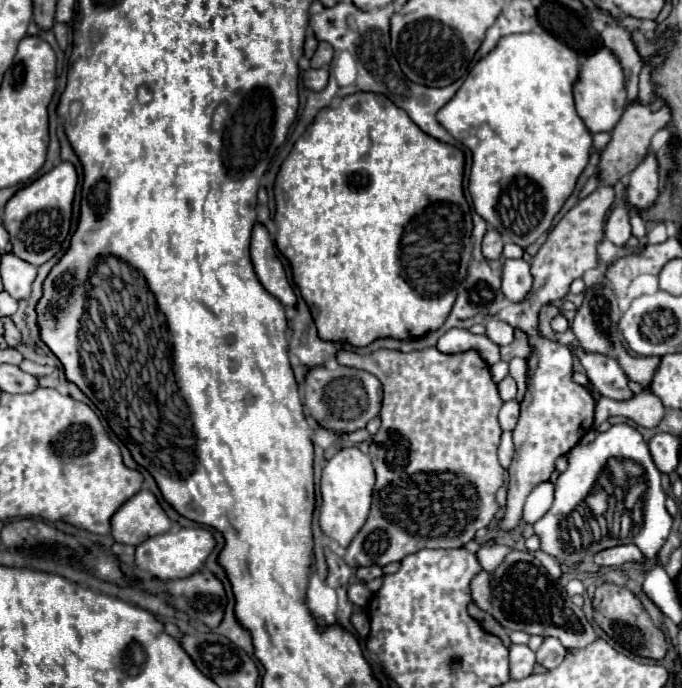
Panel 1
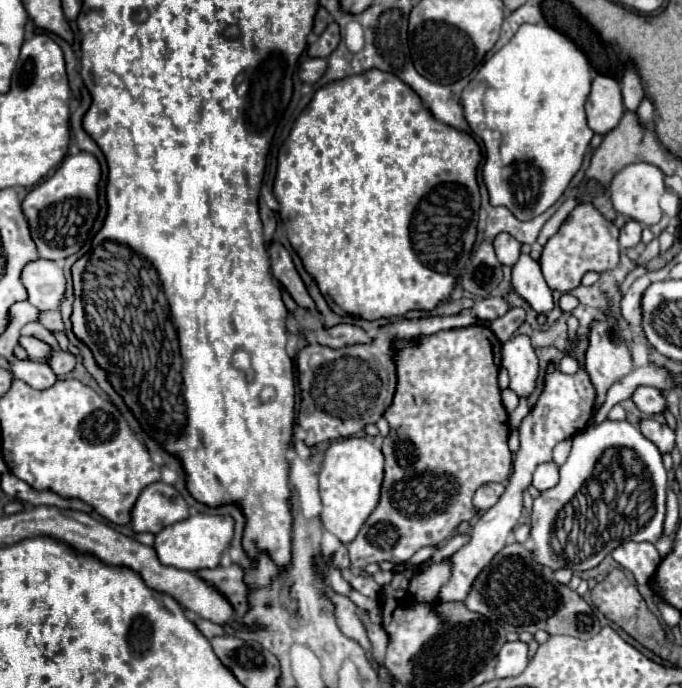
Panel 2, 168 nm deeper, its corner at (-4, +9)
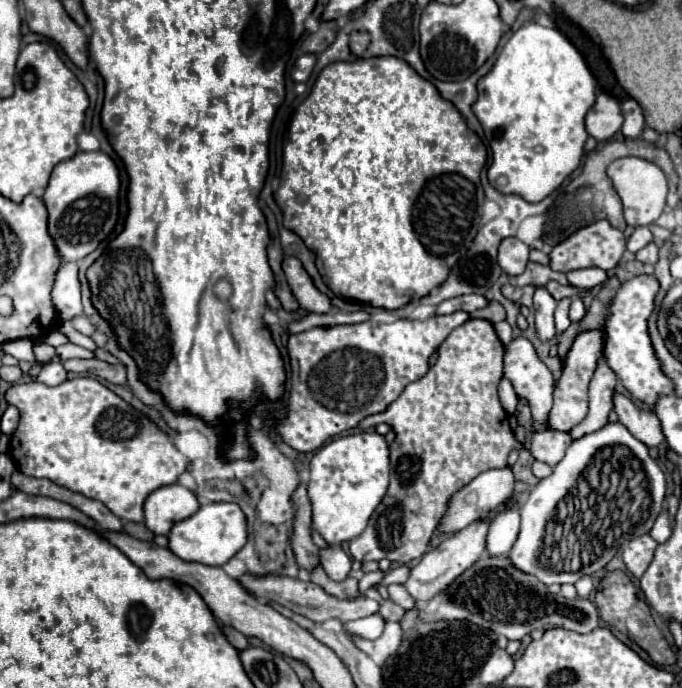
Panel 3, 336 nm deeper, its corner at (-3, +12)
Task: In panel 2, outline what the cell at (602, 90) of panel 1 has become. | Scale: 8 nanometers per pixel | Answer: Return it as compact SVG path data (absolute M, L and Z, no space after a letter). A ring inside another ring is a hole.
M598 75L592 81L592 93L586 101L586 119L594 133L606 135L620 123L624 115L624 105L620 99L620 85L612 77Z

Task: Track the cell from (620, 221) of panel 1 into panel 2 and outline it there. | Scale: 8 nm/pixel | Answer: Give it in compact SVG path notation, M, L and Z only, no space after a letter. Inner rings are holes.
M628 221L624 225L624 229L620 231L620 247L622 251L636 247L640 243L640 235L642 235L642 225L638 221Z

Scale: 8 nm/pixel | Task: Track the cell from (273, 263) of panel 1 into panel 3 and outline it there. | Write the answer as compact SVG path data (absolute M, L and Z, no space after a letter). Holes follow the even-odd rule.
M285 256L283 258L283 272L287 276L287 282L291 286L291 292L295 296L295 300L301 304L303 310L307 312L317 312L317 314L325 314L331 308L331 302L325 294L321 294L311 278L307 276L307 272L303 270L301 262L295 256Z

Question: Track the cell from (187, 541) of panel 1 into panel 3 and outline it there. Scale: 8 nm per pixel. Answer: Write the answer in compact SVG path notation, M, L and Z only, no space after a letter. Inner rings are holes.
M229 502L207 504L207 506L201 506L193 516L173 524L167 538L169 538L169 550L177 552L181 560L199 562L207 566L223 566L247 542L245 516L241 508L237 508L237 504L229 504Z

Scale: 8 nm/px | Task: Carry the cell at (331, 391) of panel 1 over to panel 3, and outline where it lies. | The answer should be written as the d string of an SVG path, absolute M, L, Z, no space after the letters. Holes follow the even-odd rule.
M467 312L433 316L425 322L401 318L391 324L365 320L351 326L311 328L289 336L287 350L295 362L287 418L277 426L283 442L311 452L329 438L355 428L363 418L383 412L409 382L429 370L429 358L449 332L469 320Z

